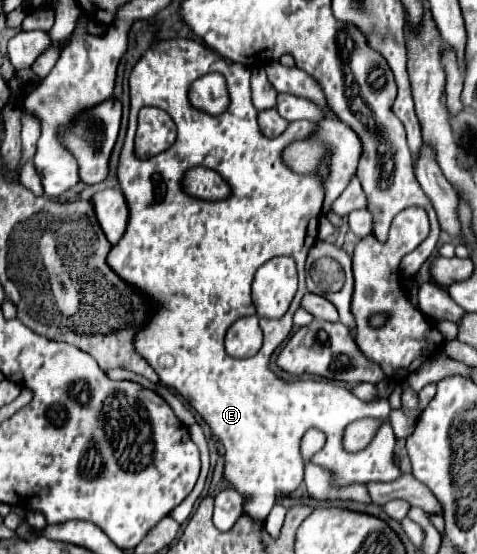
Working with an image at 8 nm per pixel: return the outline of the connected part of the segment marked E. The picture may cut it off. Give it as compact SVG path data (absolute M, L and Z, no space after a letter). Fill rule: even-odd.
M177 38L177 40L161 40L153 42L139 62L133 66L129 76L129 88L131 88L131 116L129 116L129 130L127 138L121 150L121 162L119 162L119 184L127 198L129 212L131 212L131 224L127 226L127 232L119 244L115 244L107 256L107 264L125 278L129 284L143 290L155 306L155 314L145 330L139 332L135 338L137 352L153 366L153 370L159 374L161 382L167 386L173 386L209 424L211 434L215 434L221 444L225 446L225 470L223 476L235 488L239 494L247 496L249 502L243 504L245 512L251 518L265 520L269 510L275 504L277 496L287 496L295 492L303 480L303 458L299 452L299 442L303 434L309 428L319 428L327 434L327 444L321 452L313 456L313 464L323 466L335 474L335 482L339 486L351 484L351 482L391 482L397 480L403 472L395 464L395 434L391 426L385 422L377 436L371 440L371 444L357 452L349 454L341 446L343 428L359 418L383 418L387 420L387 412L391 412L387 398L373 398L369 402L363 402L355 398L345 386L335 384L333 380L295 380L287 382L279 378L271 368L269 360L273 350L289 336L293 328L293 312L299 308L299 302L305 288L305 258L309 248L315 244L315 222L317 216L321 216L321 202L323 202L323 190L319 180L313 176L299 176L285 168L281 162L281 152L287 144L293 140L305 138L313 130L313 122L299 120L291 122L279 138L267 138L261 134L257 126L257 110L251 102L251 88L249 88L249 76L251 70L243 64L227 64L225 58L221 58L211 48L203 46L197 40L189 38ZM219 72L225 76L227 92L229 92L229 106L223 114L211 116L189 102L189 88L195 82L195 78L201 78L205 74ZM141 106L157 106L171 114L179 128L179 138L171 148L161 152L157 156L151 156L147 160L141 160L135 156L135 132L137 132L137 114ZM195 166L205 166L215 172L219 172L225 182L229 182L233 194L227 200L209 202L201 198L191 198L183 190L183 176L187 170ZM159 172L161 184L155 186L151 182L151 176ZM273 256L293 256L299 270L299 292L295 296L295 310L287 310L283 318L261 318L261 330L263 330L263 348L253 358L229 358L223 348L223 338L227 328L243 316L257 314L253 302L251 302L251 282L255 270L265 264Z

